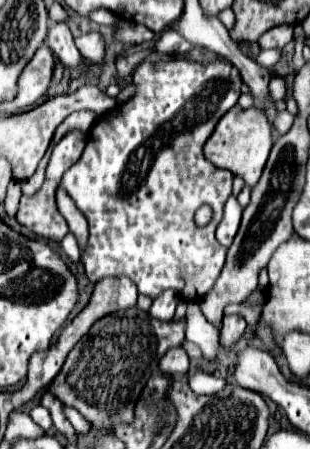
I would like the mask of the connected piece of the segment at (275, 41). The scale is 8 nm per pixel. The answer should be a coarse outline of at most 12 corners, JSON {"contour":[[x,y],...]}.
{"contour":[[275,26],[257,40],[261,50],[283,48],[293,40],[293,26]]}

